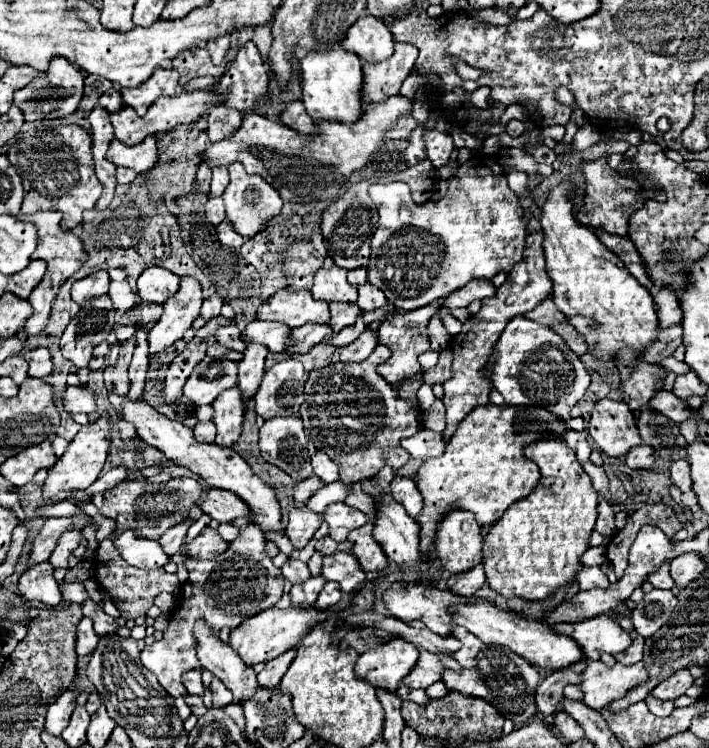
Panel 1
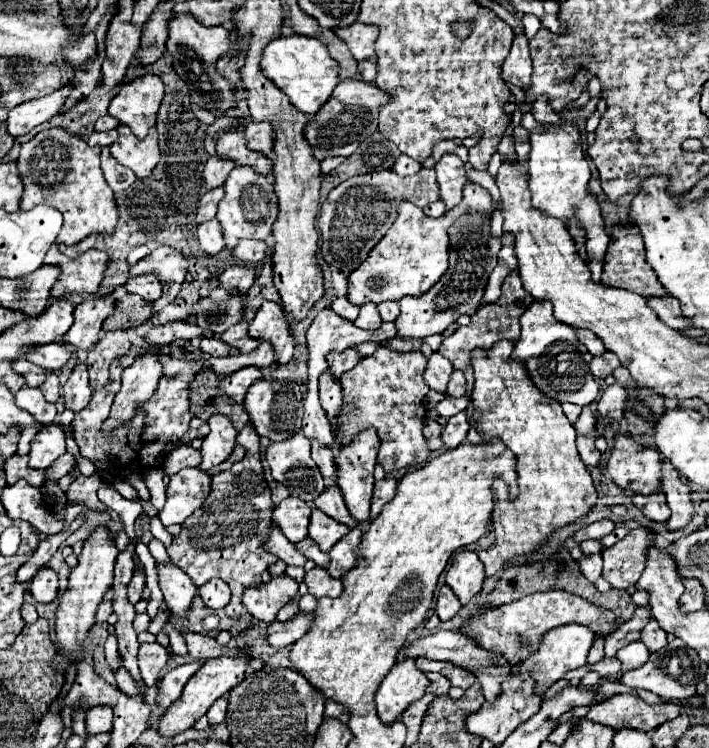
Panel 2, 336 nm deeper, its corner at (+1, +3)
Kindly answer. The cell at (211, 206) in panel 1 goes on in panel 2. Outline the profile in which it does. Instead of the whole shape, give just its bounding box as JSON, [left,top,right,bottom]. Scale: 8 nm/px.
[197,218,225,254]

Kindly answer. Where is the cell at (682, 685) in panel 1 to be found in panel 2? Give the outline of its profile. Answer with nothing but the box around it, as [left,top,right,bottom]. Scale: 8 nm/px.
[587,694,683,732]

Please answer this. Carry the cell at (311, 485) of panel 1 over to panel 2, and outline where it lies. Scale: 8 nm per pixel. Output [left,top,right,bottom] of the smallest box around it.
[313,486,357,528]

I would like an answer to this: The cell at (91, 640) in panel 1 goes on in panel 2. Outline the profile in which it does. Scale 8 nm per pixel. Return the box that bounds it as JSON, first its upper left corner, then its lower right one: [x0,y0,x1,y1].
[95,590,113,624]

